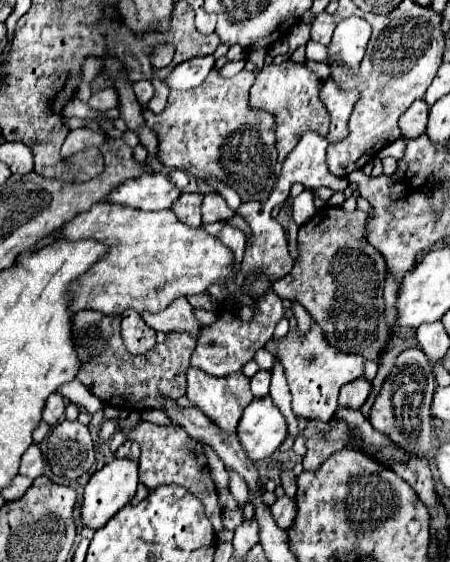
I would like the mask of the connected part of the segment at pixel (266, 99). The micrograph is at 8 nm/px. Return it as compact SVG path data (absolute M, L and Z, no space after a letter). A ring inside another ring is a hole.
M293 61L271 63L271 65L265 65L257 73L257 79L255 79L255 83L251 87L251 95L249 95L249 105L253 109L263 109L263 111L273 113L273 117L277 121L275 147L279 151L281 161L293 151L293 147L297 145L299 137L305 131L315 131L319 135L327 135L329 113L317 95L319 89L321 89L321 81L303 63L293 63Z

